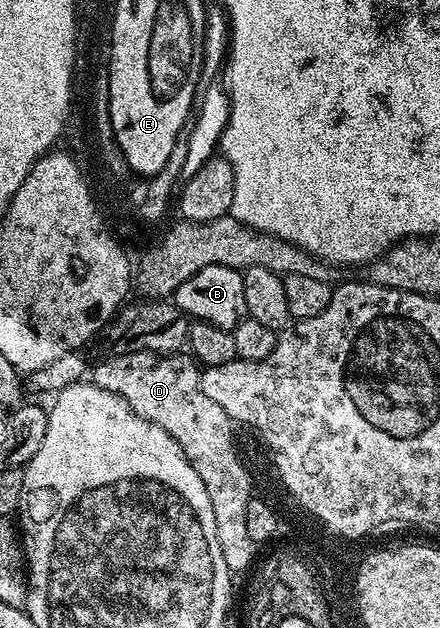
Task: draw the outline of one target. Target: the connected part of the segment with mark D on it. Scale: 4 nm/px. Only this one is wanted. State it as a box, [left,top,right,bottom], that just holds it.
[90,351,258,573]

